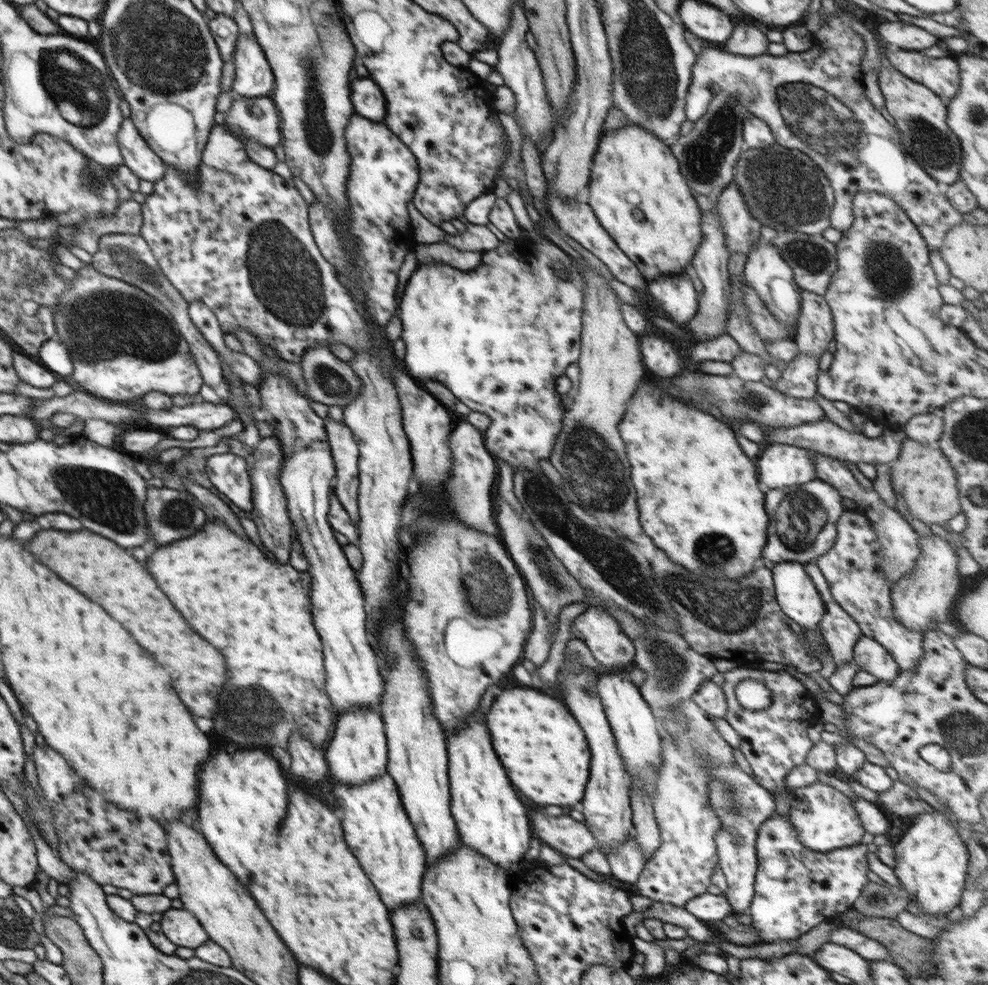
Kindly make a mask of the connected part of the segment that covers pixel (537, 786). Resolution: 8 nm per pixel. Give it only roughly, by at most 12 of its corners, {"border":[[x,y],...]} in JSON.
{"border":[[536,690],[492,704],[492,744],[512,784],[574,806],[590,750],[568,708]]}

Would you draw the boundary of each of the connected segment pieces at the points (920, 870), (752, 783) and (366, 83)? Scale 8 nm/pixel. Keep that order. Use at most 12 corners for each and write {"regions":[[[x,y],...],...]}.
{"regions":[[[946,813],[916,814],[895,875],[924,914],[961,905],[965,835]],[[736,762],[711,773],[714,837],[740,915],[755,895],[758,830],[773,792]],[[369,77],[351,83],[354,113],[383,122],[386,100]]]}

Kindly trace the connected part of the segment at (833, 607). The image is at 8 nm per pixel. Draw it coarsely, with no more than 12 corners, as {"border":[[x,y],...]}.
{"border":[[816,560],[804,571],[824,601],[818,630],[836,667],[853,660],[858,622],[834,601]]}

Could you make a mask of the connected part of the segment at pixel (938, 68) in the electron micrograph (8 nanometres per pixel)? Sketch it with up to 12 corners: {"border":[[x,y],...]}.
{"border":[[883,50],[892,68],[943,100],[958,93],[959,64],[920,51]]}

